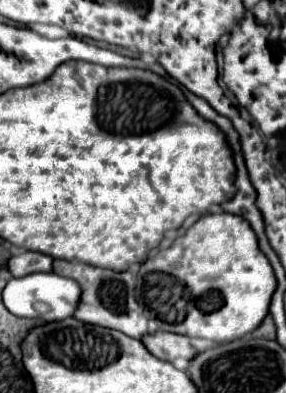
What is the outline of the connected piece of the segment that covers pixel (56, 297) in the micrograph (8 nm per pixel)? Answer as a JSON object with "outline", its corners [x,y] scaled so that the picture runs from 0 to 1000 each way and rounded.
{"outline":[[[108,695],[66,710],[31,710],[24,730],[10,735],[10,771],[17,781],[59,807],[129,807],[150,817],[206,817],[255,802],[283,756],[283,730],[234,705],[192,695]]]}

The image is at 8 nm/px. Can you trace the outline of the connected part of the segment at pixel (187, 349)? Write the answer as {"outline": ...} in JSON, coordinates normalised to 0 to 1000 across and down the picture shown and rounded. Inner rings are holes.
{"outline":[[[535,842],[528,852],[507,852],[493,868],[549,913],[570,919],[605,919],[612,908],[647,908],[668,913],[689,903],[689,893],[668,883],[661,858],[647,852],[612,852],[612,847],[570,847],[570,842]]]}

